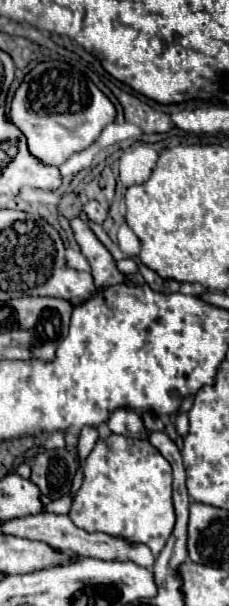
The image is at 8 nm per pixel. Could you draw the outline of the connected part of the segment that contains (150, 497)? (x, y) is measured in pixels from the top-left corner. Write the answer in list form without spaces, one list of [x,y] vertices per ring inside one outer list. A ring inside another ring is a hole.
[[[109,433],[97,441],[83,463],[83,485],[73,499],[69,519],[87,533],[107,533],[141,543],[159,555],[175,523],[171,481],[167,459],[147,439],[125,439]]]

